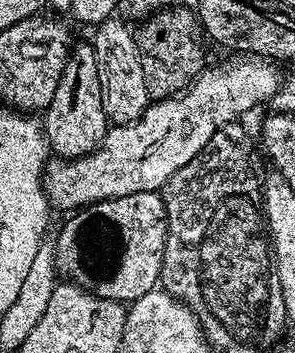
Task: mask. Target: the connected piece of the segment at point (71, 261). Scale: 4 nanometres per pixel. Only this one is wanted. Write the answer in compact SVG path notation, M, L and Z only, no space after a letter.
M157 191L134 192L130 196L118 196L110 200L93 202L73 213L60 235L54 238L56 247L56 272L61 279L80 286L100 298L131 304L146 292L157 289L162 272L162 256L168 235L168 217L164 199Z

